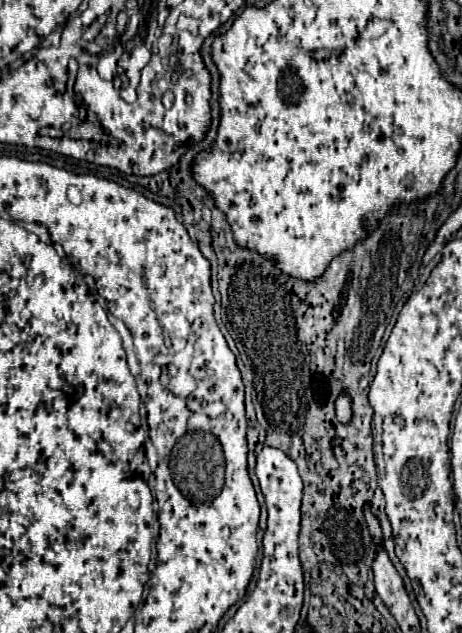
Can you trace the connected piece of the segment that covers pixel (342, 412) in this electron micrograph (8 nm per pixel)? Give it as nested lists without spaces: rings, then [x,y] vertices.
[[[343,394],[339,400],[337,400],[337,418],[345,424],[351,420],[351,404],[349,404],[349,398]]]

